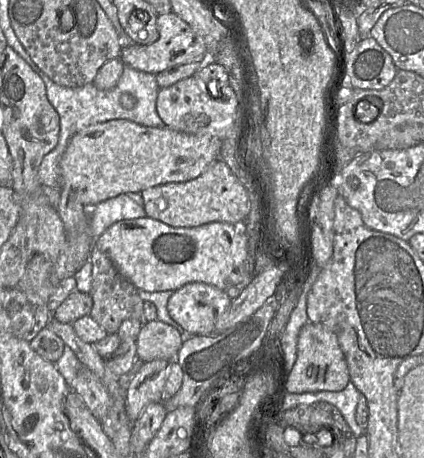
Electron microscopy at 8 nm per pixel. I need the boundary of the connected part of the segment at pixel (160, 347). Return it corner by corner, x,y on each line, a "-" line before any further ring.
159,320
144,322
136,339
136,355
144,363
156,359
173,361
182,344
180,333
171,325

